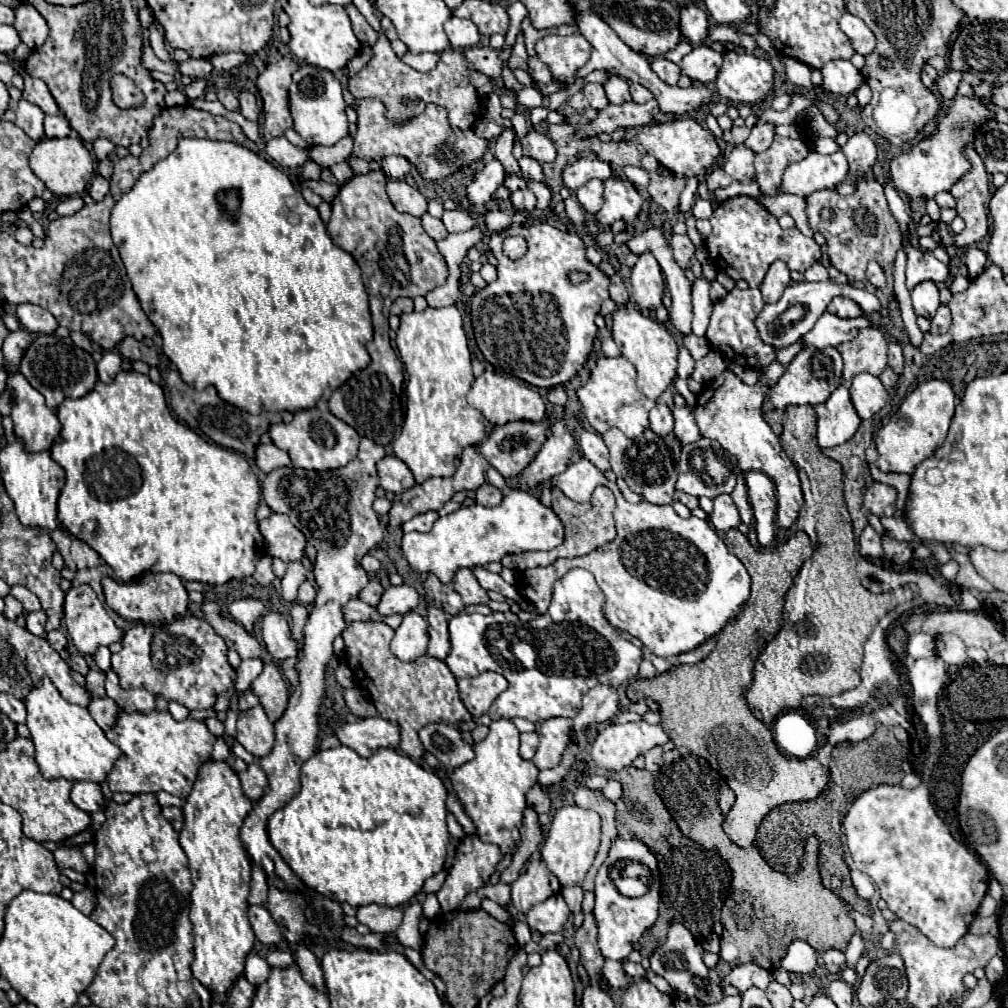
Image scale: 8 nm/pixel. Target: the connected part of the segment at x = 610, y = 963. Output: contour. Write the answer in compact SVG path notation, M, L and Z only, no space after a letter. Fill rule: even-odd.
M606 960L604 964L604 976L608 978L608 982L612 986L616 986L618 990L624 990L626 988L626 972L624 972L624 966L622 962L614 962L614 960Z

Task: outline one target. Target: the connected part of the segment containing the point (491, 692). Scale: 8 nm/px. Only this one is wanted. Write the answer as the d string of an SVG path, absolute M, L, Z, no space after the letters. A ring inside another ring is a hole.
M484 672L476 678L458 680L460 698L468 712L478 718L488 712L490 704L508 688L508 680L498 672Z

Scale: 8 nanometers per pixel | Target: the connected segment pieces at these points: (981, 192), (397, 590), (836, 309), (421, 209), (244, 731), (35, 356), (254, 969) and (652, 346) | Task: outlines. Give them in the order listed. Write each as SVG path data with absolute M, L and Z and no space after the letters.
M972 146L964 148L964 156L970 162L968 174L960 178L950 194L958 202L958 216L966 222L964 232L954 234L954 244L958 248L968 248L978 244L988 234L988 214L986 214L986 200L990 198L990 182L984 170L984 164Z
M402 584L402 586L388 586L376 610L382 616L390 616L390 614L406 614L416 606L418 606L418 592L412 586Z
M842 296L834 298L834 300L828 304L826 310L828 310L830 314L836 314L838 318L856 318L856 316L862 314L862 310L860 310L860 306L858 306L856 302L852 302L850 298L842 298Z
M388 180L386 192L398 212L406 212L412 216L426 214L426 198L418 192L418 188L406 184L404 180Z
M254 706L248 712L240 714L236 740L256 758L270 754L274 746L274 724L268 720L262 706Z
M42 334L30 344L20 362L20 372L46 398L48 408L58 408L66 398L80 398L88 394L98 380L92 356L74 346L70 338L60 338L56 334Z
M250 954L246 958L246 972L244 972L244 976L246 976L246 980L250 984L260 986L262 982L268 980L268 974L270 974L270 966L268 966L268 962L264 958L260 958L256 954Z
M620 306L614 312L614 324L612 324L612 338L618 344L620 352L624 358L628 358L636 370L638 370L638 388L640 392L656 400L676 378L676 356L678 356L678 346L672 334L664 328L664 324L658 324L656 320L642 316L640 310L634 306Z

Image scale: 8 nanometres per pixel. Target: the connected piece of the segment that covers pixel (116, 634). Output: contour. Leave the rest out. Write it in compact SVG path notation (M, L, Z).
M88 584L72 586L66 592L66 600L64 600L64 622L66 622L66 630L68 630L70 640L86 656L92 656L98 650L98 646L110 646L112 642L122 640L122 630L108 616L108 612L104 610L104 606L100 604L100 600L96 598L96 592Z

